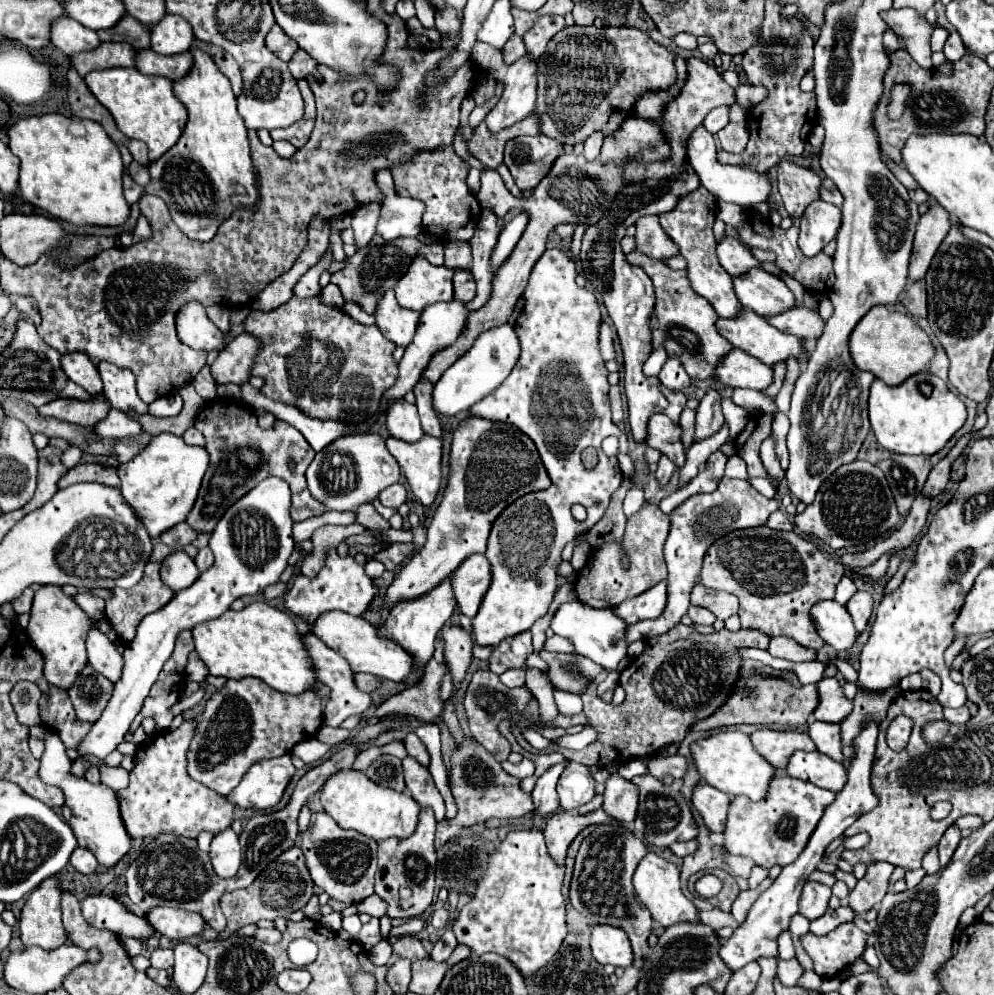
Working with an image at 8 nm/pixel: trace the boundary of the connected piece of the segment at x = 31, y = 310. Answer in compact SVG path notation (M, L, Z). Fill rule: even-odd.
M21 297L19 300L17 300L15 305L19 311L30 317L31 322L35 326L39 326L41 316L39 316L38 311L34 308L33 303L29 298Z

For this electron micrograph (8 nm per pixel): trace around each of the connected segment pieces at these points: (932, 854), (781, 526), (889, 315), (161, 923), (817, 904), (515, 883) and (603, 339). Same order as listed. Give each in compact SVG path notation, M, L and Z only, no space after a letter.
M931 848L929 854L923 858L923 870L927 874L935 874L939 868L941 866L939 866L939 858L937 858L937 848Z
M783 510L773 512L773 514L769 516L769 520L767 520L767 526L773 528L773 530L793 530L793 522L791 522L791 518L787 516L787 512L783 512Z
M875 306L865 314L851 334L849 348L859 370L873 372L889 386L899 386L899 382L905 382L907 376L925 372L935 356L935 346L923 328L911 316L889 310L887 306Z
M153 908L149 910L147 918L157 932L161 932L163 936L175 942L187 940L191 936L199 936L205 928L205 922L199 914L179 908Z
M807 882L799 900L799 912L807 920L817 920L823 916L829 908L829 898L831 898L831 888L817 884L817 882Z
M567 760L551 766L543 776L537 778L532 791L534 828L509 832L497 850L489 854L487 868L479 878L473 900L461 908L457 920L451 926L457 942L469 946L471 954L503 954L523 974L523 978L531 978L543 966L547 966L567 936L565 898L561 894L565 864L557 864L553 858L549 858L540 829L547 815L560 807L556 788L565 766Z
M603 322L599 332L599 350L605 360L615 360L615 348L613 348L613 330Z

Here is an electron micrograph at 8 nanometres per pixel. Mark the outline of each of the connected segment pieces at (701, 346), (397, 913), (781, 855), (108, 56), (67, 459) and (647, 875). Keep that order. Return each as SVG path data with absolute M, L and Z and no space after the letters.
M639 250L627 254L627 260L635 266L641 266L655 286L657 302L655 314L651 318L653 348L665 346L667 354L679 358L693 380L715 378L715 366L719 364L719 358L731 352L733 346L717 332L715 322L719 320L719 316L715 314L715 310L711 310L711 304L703 296L695 294L695 290L691 290L685 270L673 270L665 262L649 258Z
M423 808L419 814L417 830L411 838L405 840L389 838L379 842L375 894L387 902L389 918L415 918L421 916L431 906L433 890L435 890L435 864L437 864L437 854L433 846L435 824L437 822L431 810Z
M781 772L773 778L769 794L761 802L751 802L749 798L735 798L729 808L727 828L725 828L725 848L729 854L747 856L757 866L773 868L791 864L807 846L823 810L835 800L829 790L817 788L811 782L791 778Z
M103 42L97 50L75 54L71 62L81 76L99 68L135 68L135 50L121 42Z
M75 446L75 448L67 448L63 450L61 461L68 468L76 466L81 460L81 450Z
M649 852L647 858L643 858L641 864L637 866L637 870L633 874L633 886L635 886L635 894L649 908L657 926L669 928L677 922L699 922L699 912L697 912L695 904L691 900L687 900L685 894L681 892L679 868L675 864L667 862L665 858L657 856L655 852Z

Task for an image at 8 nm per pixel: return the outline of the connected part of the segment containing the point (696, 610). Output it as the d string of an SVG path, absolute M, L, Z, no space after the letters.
M691 606L687 614L689 614L689 618L693 620L693 624L707 624L707 626L713 626L713 622L717 620L715 614L711 614L709 610L699 608L699 606Z

